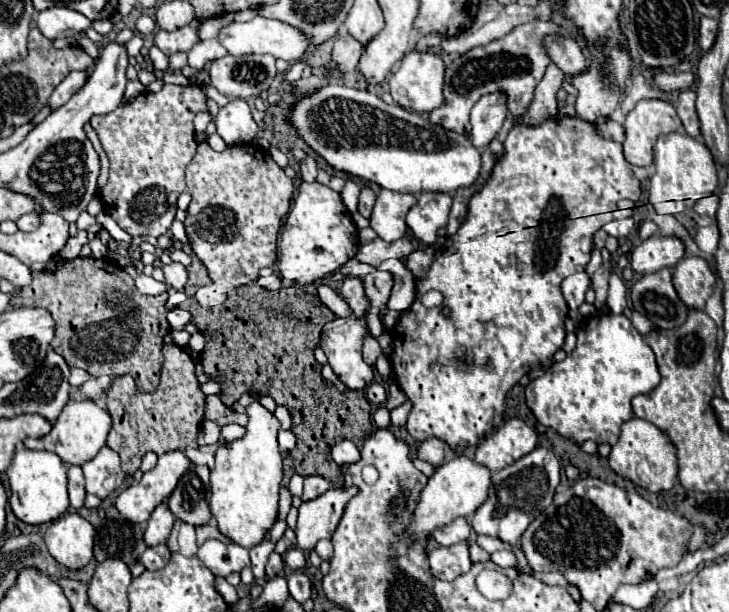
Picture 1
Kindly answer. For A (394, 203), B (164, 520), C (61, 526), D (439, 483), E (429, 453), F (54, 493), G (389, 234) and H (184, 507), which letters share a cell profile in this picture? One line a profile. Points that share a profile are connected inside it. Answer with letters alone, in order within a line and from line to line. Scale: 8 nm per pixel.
A G
B
C
D
E
F
H

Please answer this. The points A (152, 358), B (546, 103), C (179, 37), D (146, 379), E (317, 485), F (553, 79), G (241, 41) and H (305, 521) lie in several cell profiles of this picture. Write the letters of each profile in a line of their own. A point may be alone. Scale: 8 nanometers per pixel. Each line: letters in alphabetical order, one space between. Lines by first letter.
A D
B F
C
E
G
H

